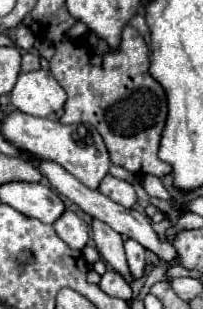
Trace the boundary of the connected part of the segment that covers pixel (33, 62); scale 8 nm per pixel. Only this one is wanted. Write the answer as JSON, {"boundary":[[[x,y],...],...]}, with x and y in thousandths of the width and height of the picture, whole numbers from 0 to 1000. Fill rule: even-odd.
{"boundary":[[[133,168],[133,175],[113,175],[113,207],[103,207],[103,227],[113,233],[163,233],[163,227],[192,227],[202,220],[202,207],[192,207],[192,175],[172,175],[172,168]]]}

